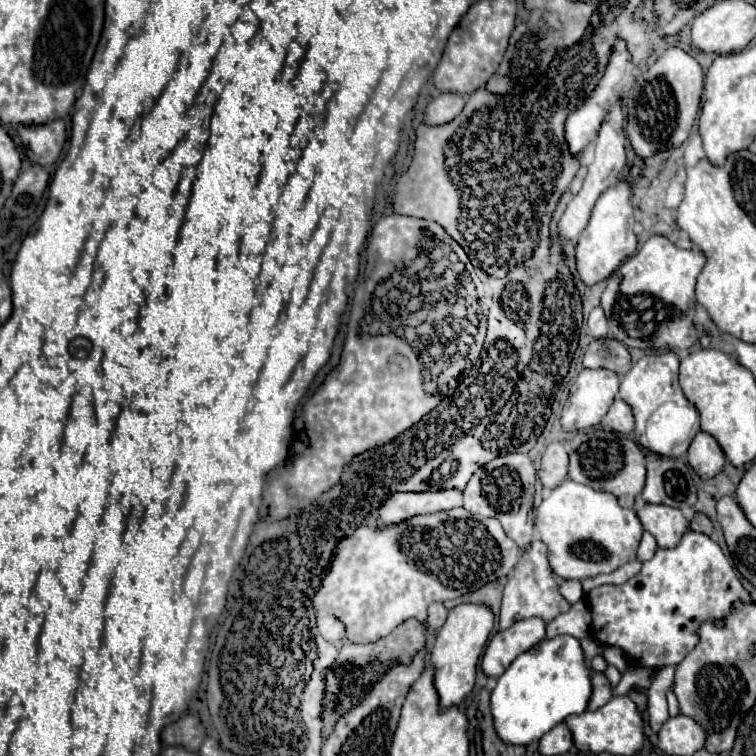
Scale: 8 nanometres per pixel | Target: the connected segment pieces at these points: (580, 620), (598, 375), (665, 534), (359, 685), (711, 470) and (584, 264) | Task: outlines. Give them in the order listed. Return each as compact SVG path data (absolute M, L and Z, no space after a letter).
M580 600L568 612L564 612L564 614L556 616L552 622L548 622L546 636L554 638L560 634L574 634L576 638L584 638L590 632L590 622L592 622L592 614L590 614L586 602Z
M582 370L564 404L562 428L572 432L600 424L614 402L618 386L620 378L612 370Z
M644 504L638 510L638 516L640 516L640 522L642 522L644 530L648 530L656 538L658 548L674 548L674 546L678 546L682 536L690 530L690 522L684 518L684 514L678 508L668 508L668 506L662 506L662 504Z
M406 620L392 634L388 634L386 638L380 638L372 644L350 644L348 642L346 650L340 652L338 666L328 670L326 678L324 678L326 686L324 686L324 700L322 700L322 704L324 704L322 740L330 738L338 718L352 712L358 704L364 702L366 694L370 692L370 688L374 686L376 680L380 680L390 668L394 668L398 664L412 664L416 654L422 652L424 648L426 648L426 628L418 620Z
M698 432L688 448L688 462L694 472L706 480L722 470L722 466L726 464L726 454L714 436Z
M620 180L616 186L608 188L596 202L590 222L584 228L576 246L576 270L586 284L596 284L608 278L628 256L638 248L638 238L634 234L638 208L632 204L632 184Z

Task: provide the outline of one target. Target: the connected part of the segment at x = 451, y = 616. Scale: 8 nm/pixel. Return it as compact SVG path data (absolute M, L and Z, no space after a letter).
M464 602L448 612L448 620L436 634L436 644L432 650L432 666L436 670L436 690L440 694L440 706L450 708L460 704L474 688L478 658L488 642L488 636L494 628L494 612L486 604Z

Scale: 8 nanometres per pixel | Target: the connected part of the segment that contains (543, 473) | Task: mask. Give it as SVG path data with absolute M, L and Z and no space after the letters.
M552 442L544 456L540 466L540 480L544 488L556 488L568 478L568 452L560 442Z

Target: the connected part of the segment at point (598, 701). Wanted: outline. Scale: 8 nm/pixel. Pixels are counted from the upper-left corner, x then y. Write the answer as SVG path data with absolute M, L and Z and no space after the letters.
M594 672L592 674L592 698L590 698L590 706L588 710L596 710L604 704L608 704L608 700L612 700L612 684L606 678L604 672Z

